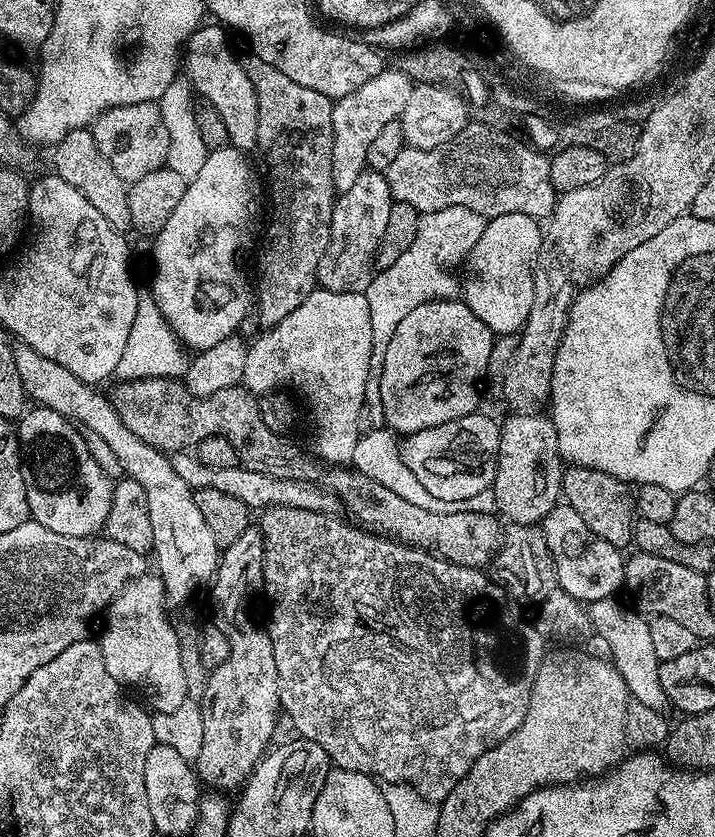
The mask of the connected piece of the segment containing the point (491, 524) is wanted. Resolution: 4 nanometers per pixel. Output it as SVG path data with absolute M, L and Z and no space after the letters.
M146 378L124 382L119 386L121 388L114 395L114 403L122 422L131 433L142 438L142 442L154 446L159 452L187 452L195 449L206 438L221 436L230 442L230 446L234 446L241 468L278 479L319 481L329 492L339 497L343 505L345 502L361 520L361 525L401 544L431 550L452 564L481 570L491 565L500 548L502 524L488 512L422 510L422 506L394 494L394 490L386 490L386 486L348 466L325 467L325 472L320 476L321 465L315 455L308 453L307 456L298 445L291 444L291 439L274 434L274 430L262 422L259 399L243 386L218 390L218 394L213 396L191 396L176 378Z

